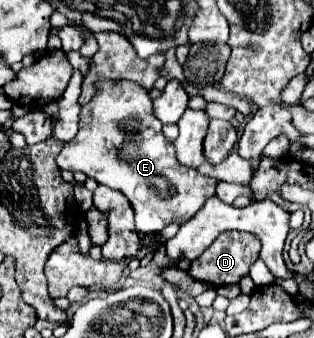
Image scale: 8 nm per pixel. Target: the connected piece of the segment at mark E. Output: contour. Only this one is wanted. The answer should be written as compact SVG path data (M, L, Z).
M131 81L99 83L99 95L91 103L81 107L79 133L75 135L75 139L63 145L61 153L57 155L57 165L65 171L81 171L87 177L97 179L97 183L121 191L129 199L135 211L135 227L139 233L153 233L153 231L161 231L169 223L181 225L189 221L203 207L207 197L215 193L215 185L217 185L217 179L205 177L195 169L177 163L175 147L165 141L161 123L153 115L153 99L149 97L147 89Z

